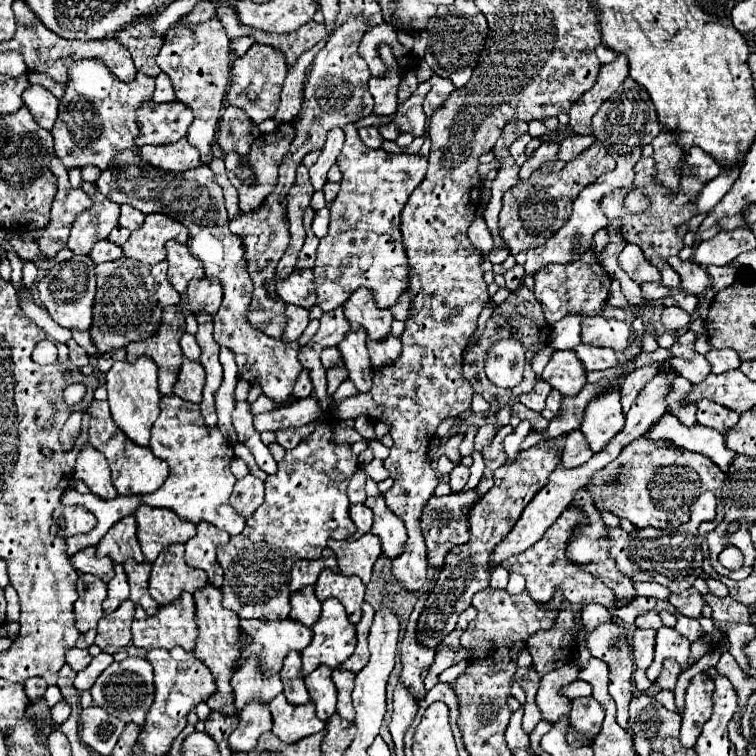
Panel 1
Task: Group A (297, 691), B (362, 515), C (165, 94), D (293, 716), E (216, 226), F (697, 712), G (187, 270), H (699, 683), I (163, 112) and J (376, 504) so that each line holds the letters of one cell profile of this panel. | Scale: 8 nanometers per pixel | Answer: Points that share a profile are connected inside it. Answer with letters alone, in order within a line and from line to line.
A
B
C
D
E
F H
G
I
J

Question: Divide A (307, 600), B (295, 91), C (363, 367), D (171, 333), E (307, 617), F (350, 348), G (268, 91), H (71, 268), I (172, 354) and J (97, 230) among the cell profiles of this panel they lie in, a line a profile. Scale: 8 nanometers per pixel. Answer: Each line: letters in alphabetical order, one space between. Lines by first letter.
A E
B
C F
D I
G
H
J

